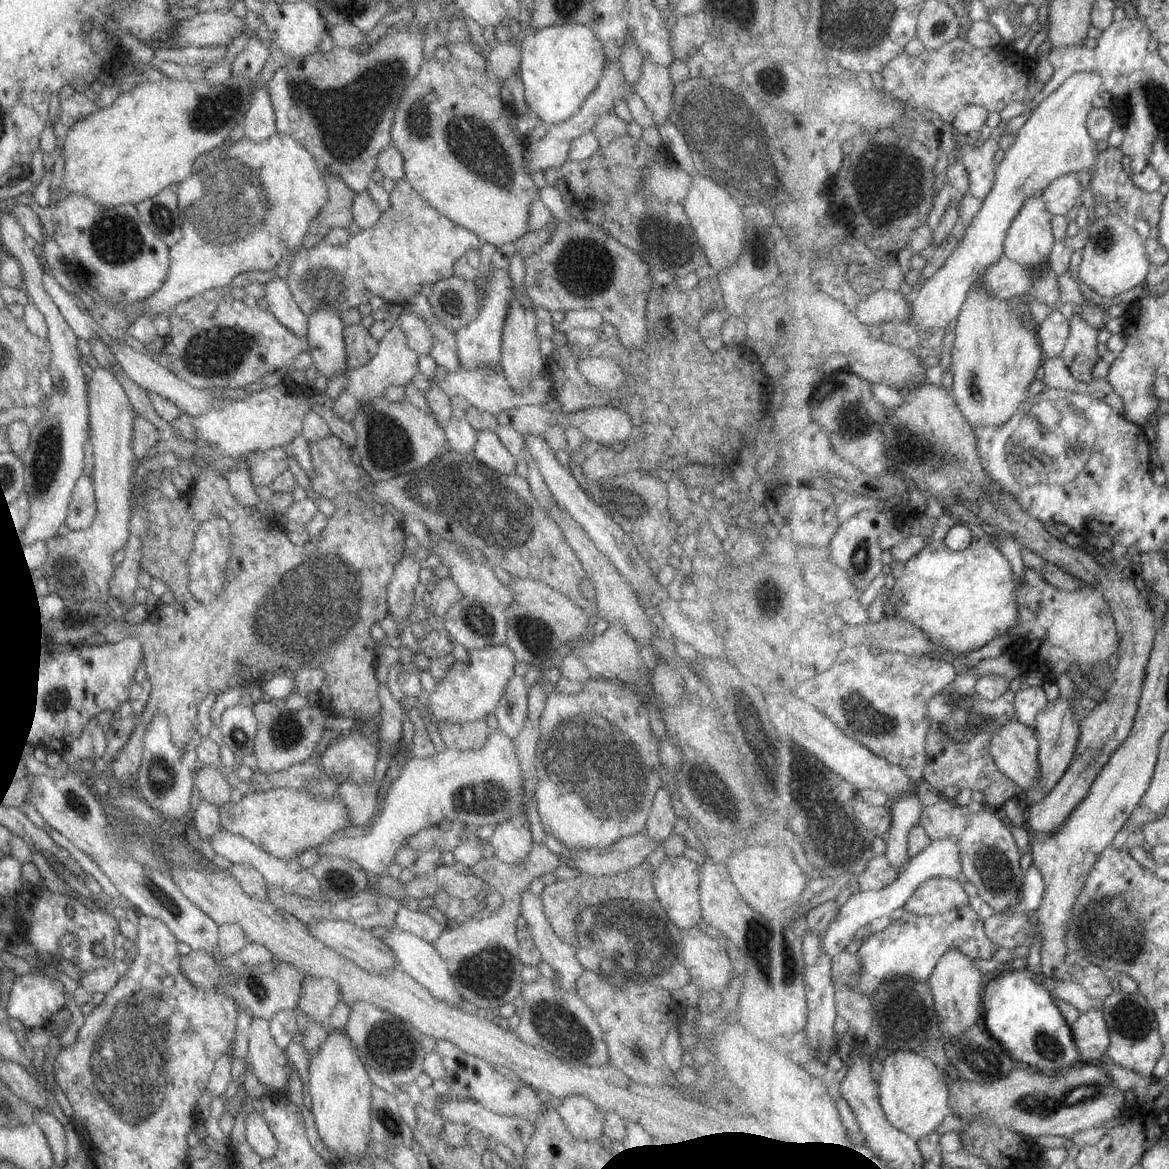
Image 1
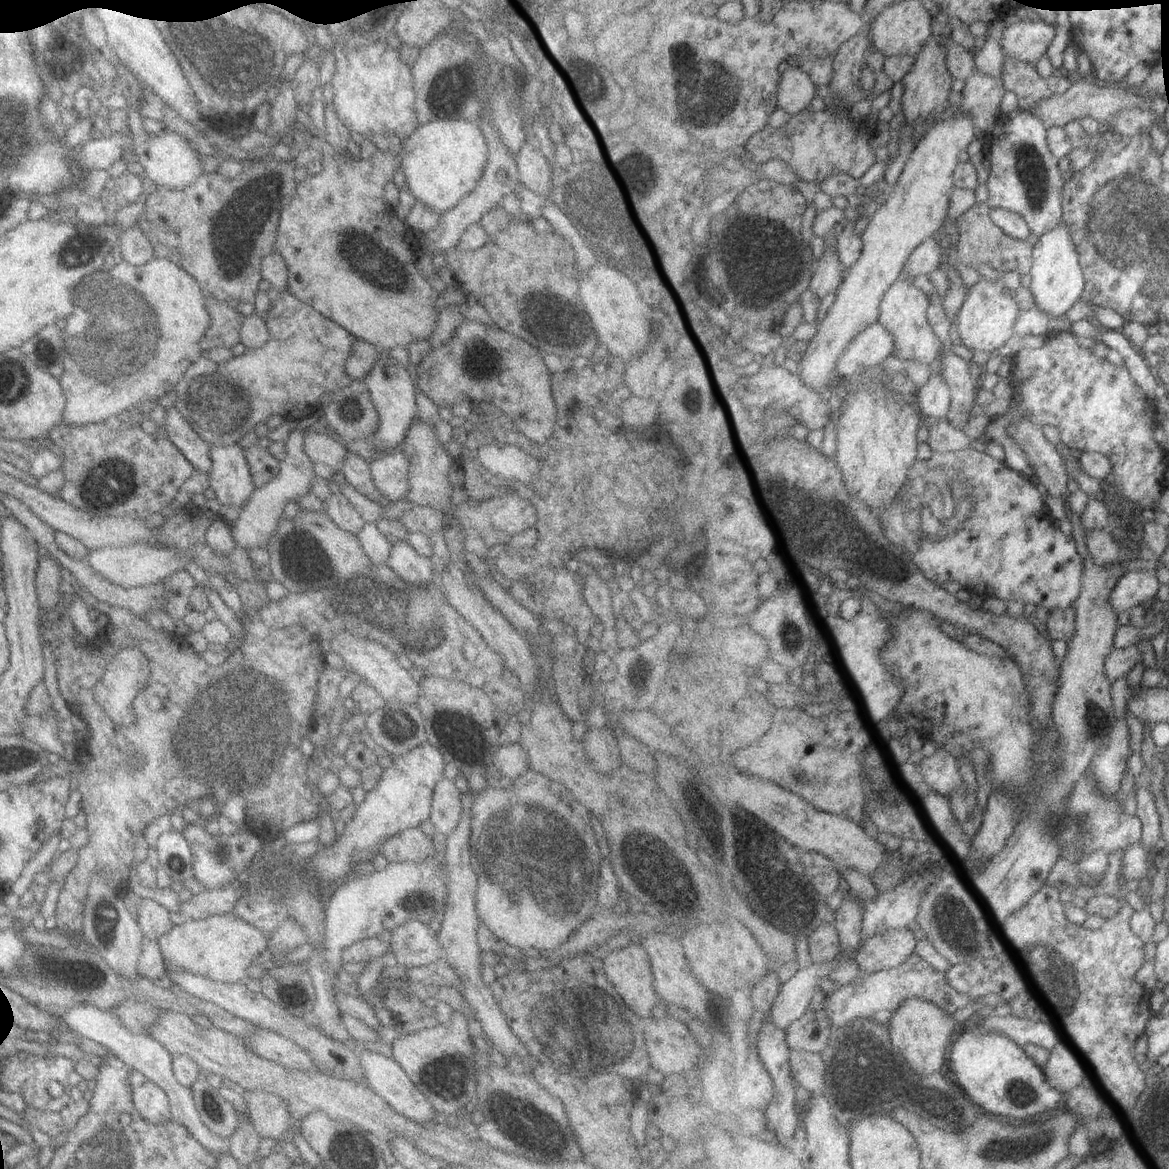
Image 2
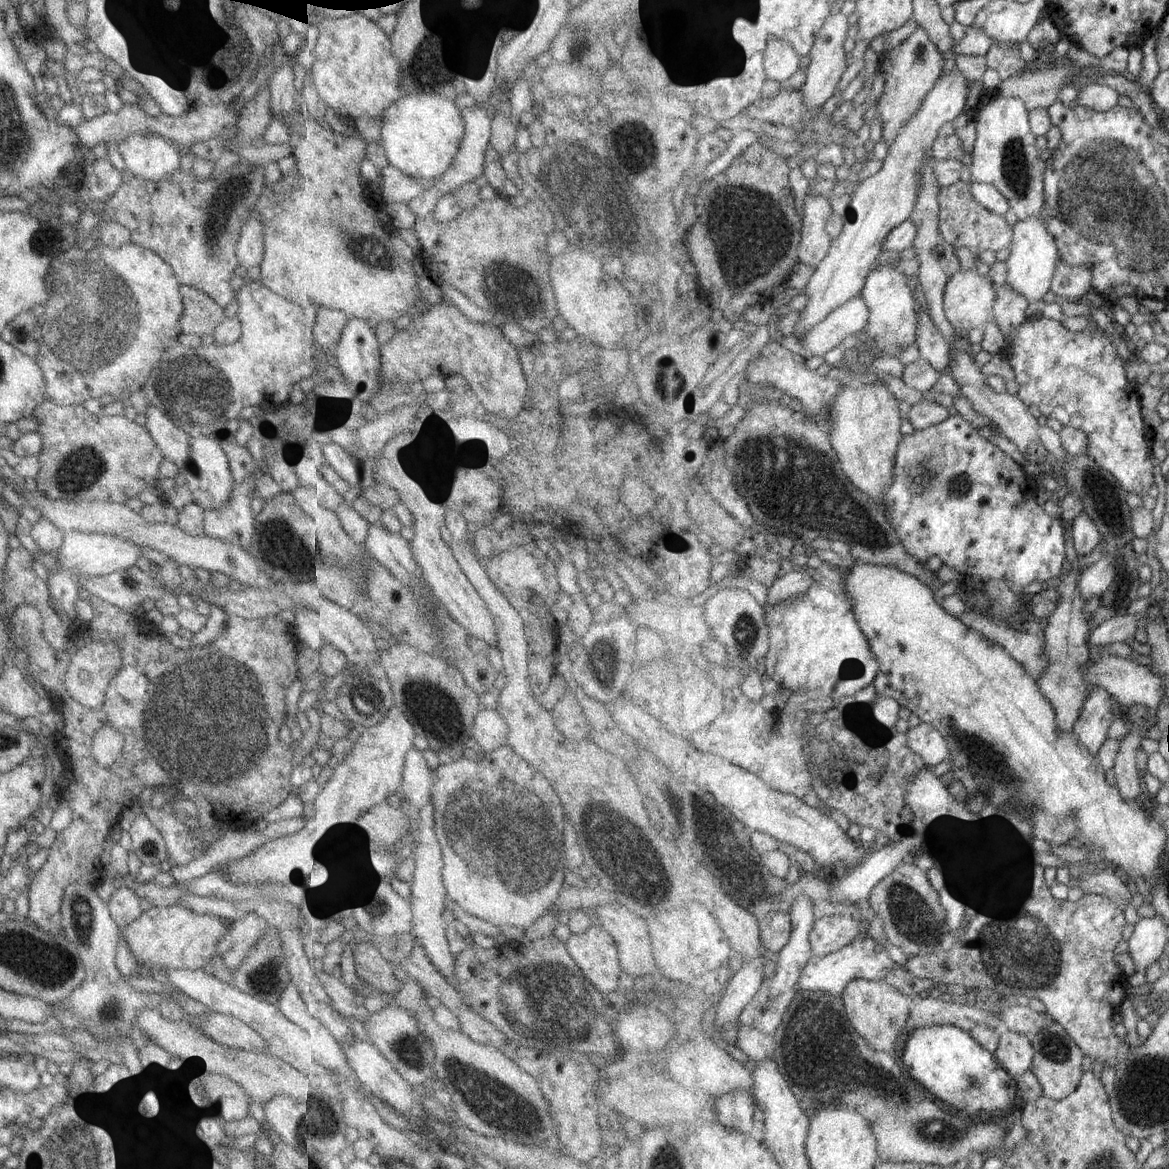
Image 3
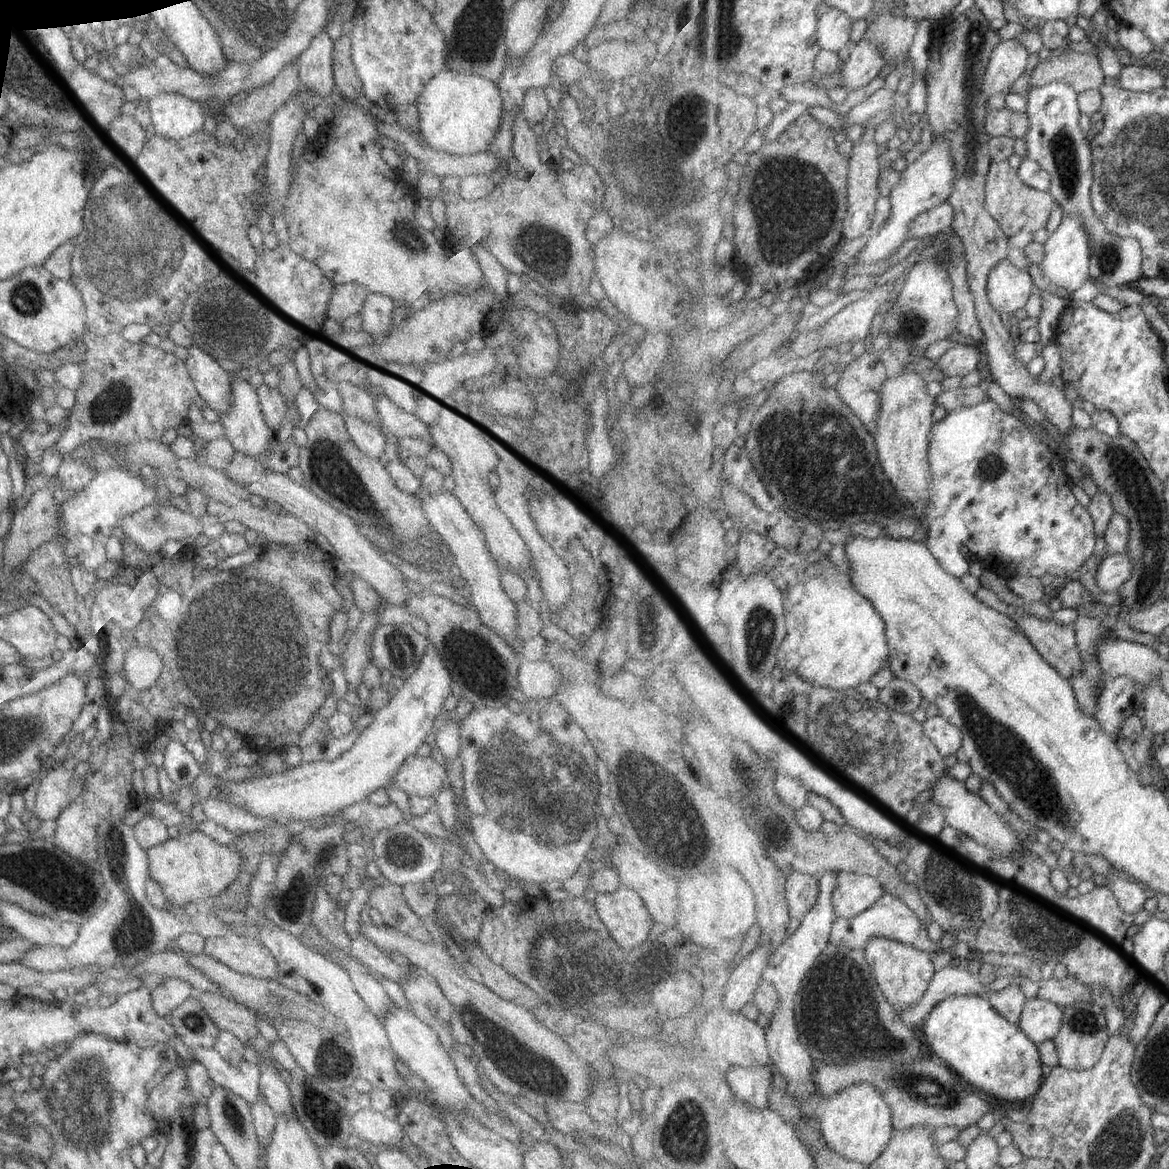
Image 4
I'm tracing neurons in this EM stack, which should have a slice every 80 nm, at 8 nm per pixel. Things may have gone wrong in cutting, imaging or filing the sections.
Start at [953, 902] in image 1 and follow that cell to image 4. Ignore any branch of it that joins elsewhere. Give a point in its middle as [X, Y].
[854, 893]

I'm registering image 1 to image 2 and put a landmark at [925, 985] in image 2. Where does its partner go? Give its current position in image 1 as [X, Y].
[964, 933]

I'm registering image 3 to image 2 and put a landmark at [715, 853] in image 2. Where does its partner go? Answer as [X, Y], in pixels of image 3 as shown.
[675, 832]

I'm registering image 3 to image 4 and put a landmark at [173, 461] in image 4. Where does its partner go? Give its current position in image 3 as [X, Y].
[145, 527]

